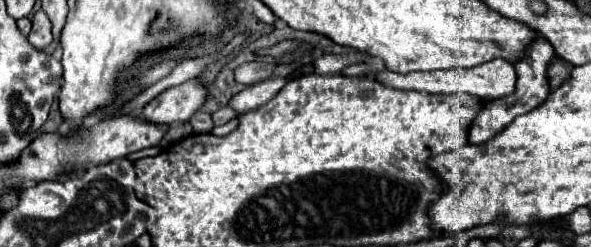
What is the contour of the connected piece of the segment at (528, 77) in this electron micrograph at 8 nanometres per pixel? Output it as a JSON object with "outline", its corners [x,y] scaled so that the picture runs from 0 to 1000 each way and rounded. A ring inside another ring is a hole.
{"outline":[[[909,174],[892,206],[888,247],[878,247],[871,263],[875,287],[875,352],[871,377],[848,393],[848,401],[834,401],[834,409],[821,409],[817,417],[817,449],[797,490],[794,514],[794,555],[790,571],[797,587],[814,587],[821,571],[827,571],[834,547],[841,547],[861,490],[868,490],[878,466],[895,457],[902,433],[909,433],[915,409],[922,409],[922,393],[929,385],[929,312],[926,312],[926,279],[929,279],[929,247],[939,231],[939,206],[932,198],[929,174]]]}

